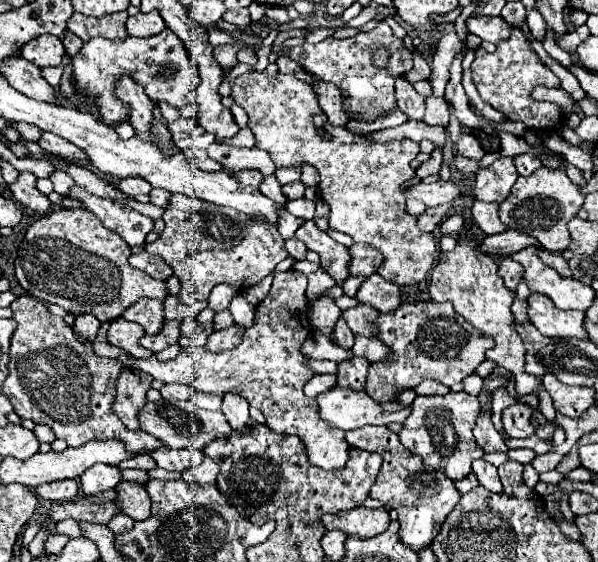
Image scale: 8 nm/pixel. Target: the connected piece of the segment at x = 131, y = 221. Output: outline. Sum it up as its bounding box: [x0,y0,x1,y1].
[70,184,154,248]

